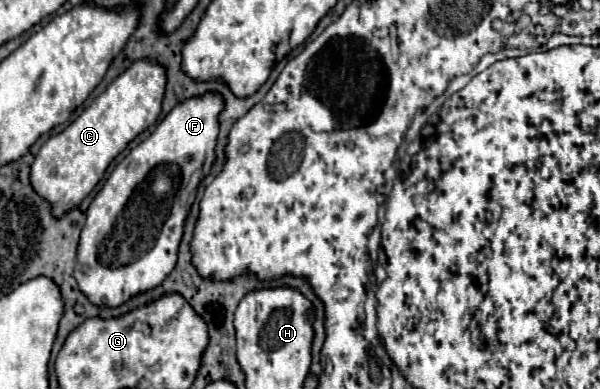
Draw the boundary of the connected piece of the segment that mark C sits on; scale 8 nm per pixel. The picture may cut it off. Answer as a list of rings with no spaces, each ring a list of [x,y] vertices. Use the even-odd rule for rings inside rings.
[[[134,62],[126,68],[92,104],[60,134],[48,138],[32,164],[30,180],[34,190],[52,202],[54,214],[62,216],[78,206],[104,176],[108,164],[148,126],[152,126],[162,110],[162,94],[166,90],[166,70],[154,62]]]

